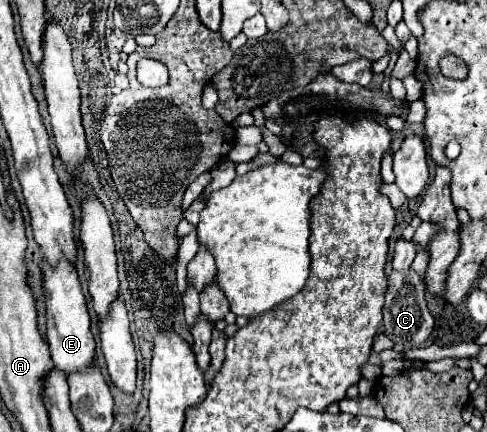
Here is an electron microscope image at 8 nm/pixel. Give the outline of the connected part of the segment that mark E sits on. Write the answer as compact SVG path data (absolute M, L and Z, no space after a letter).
M41 261L43 267L43 289L47 297L47 343L51 349L51 357L55 361L55 369L59 369L65 377L75 371L89 367L95 357L95 339L89 329L89 313L85 305L85 295L81 291L81 283L77 279L77 271L61 261L55 269Z

